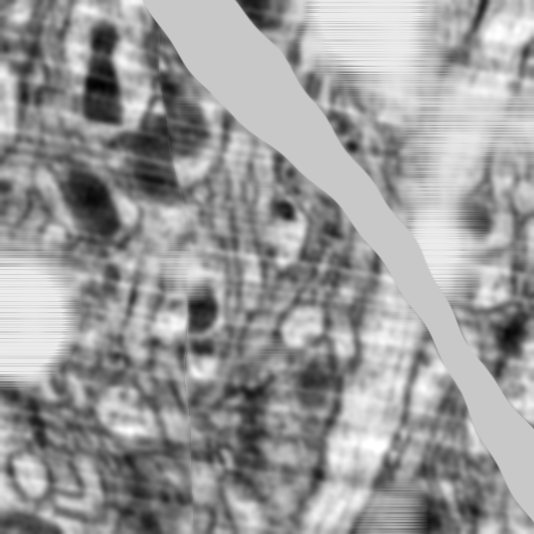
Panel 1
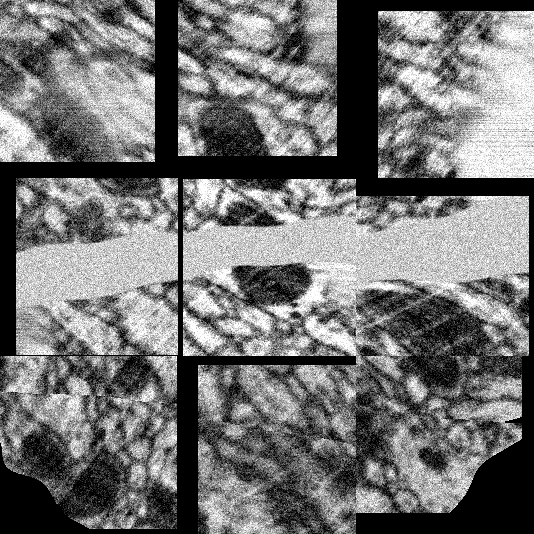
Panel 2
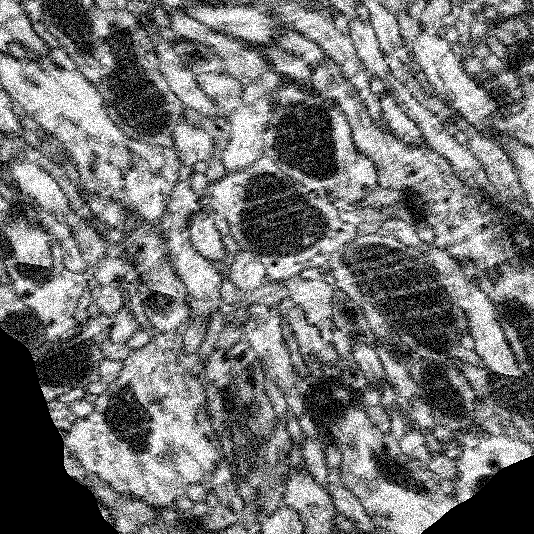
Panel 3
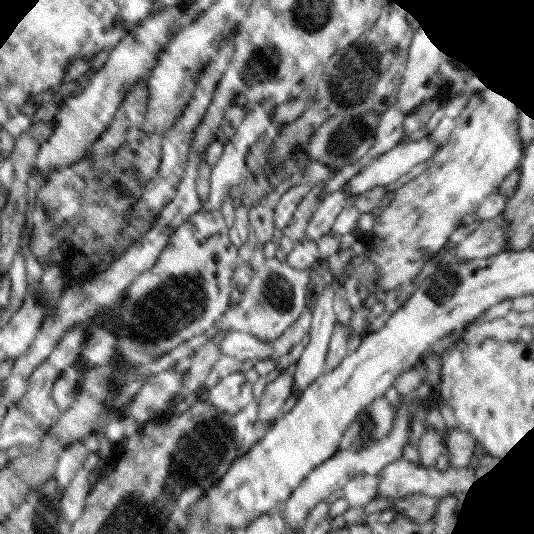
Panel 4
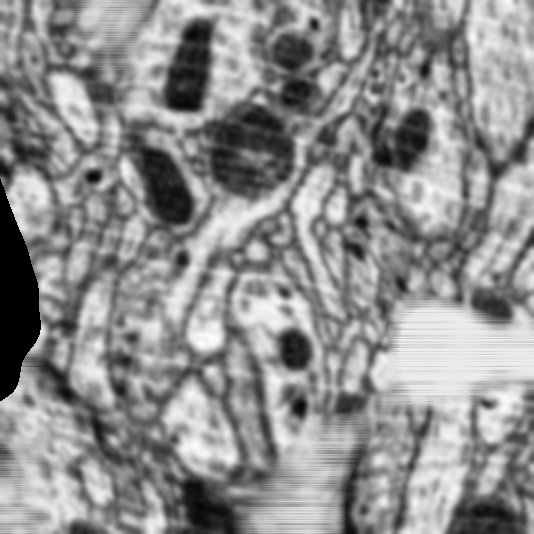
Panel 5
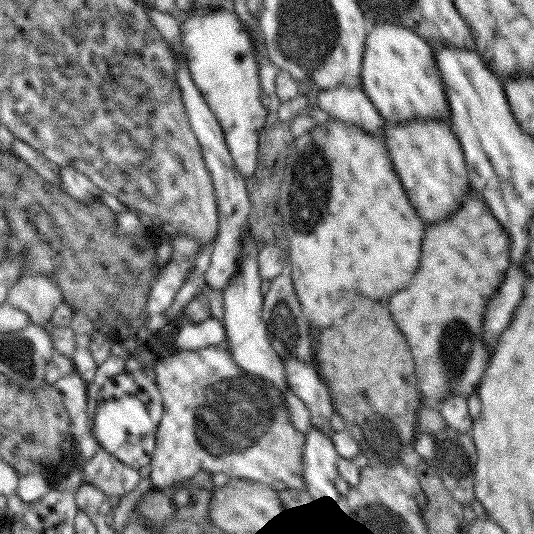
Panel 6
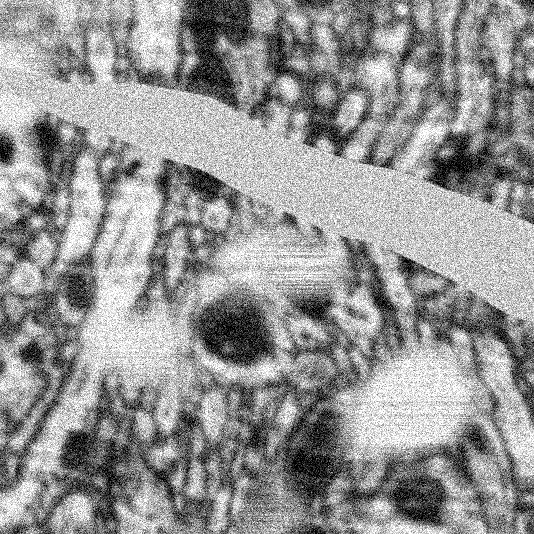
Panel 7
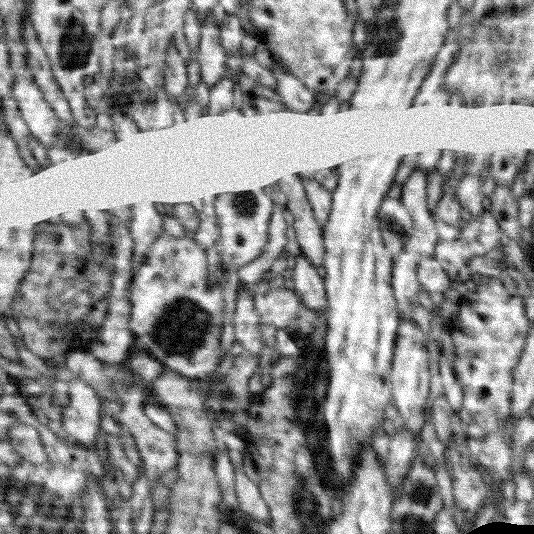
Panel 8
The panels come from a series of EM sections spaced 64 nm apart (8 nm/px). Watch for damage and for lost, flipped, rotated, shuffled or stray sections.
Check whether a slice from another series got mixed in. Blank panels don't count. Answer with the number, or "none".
6

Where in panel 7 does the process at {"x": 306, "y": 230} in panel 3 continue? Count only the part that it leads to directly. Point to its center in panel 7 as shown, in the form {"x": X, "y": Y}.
{"x": 237, "y": 337}

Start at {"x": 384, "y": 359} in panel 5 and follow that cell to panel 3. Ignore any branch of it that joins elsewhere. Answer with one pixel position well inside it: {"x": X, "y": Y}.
{"x": 192, "y": 143}

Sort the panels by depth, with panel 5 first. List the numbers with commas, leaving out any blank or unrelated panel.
5, 1, 8, 4, 7, 2, 3

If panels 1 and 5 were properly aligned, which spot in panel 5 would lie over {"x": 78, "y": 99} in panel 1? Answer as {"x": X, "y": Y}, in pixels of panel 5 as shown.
{"x": 159, "y": 91}

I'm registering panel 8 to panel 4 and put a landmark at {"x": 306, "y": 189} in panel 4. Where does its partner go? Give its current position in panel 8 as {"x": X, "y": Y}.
{"x": 175, "y": 31}

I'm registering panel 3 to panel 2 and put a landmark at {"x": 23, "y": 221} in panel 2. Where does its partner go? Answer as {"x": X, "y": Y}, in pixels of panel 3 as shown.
{"x": 30, "y": 153}

